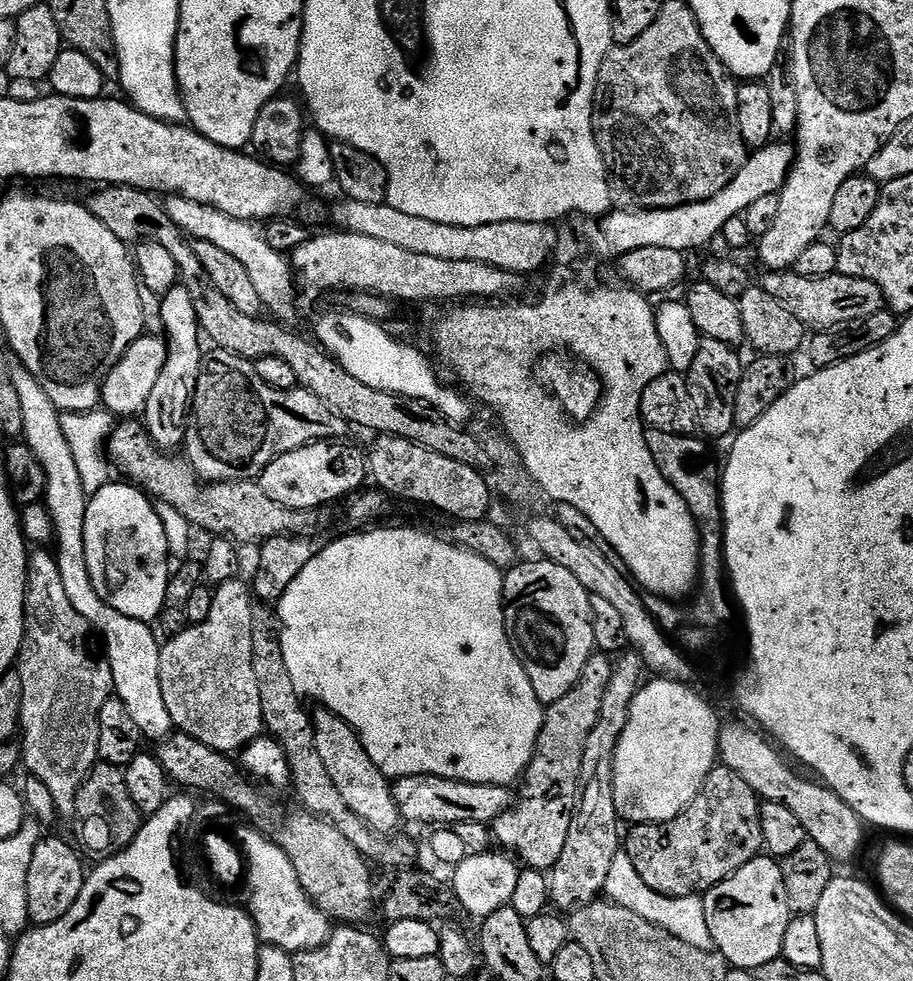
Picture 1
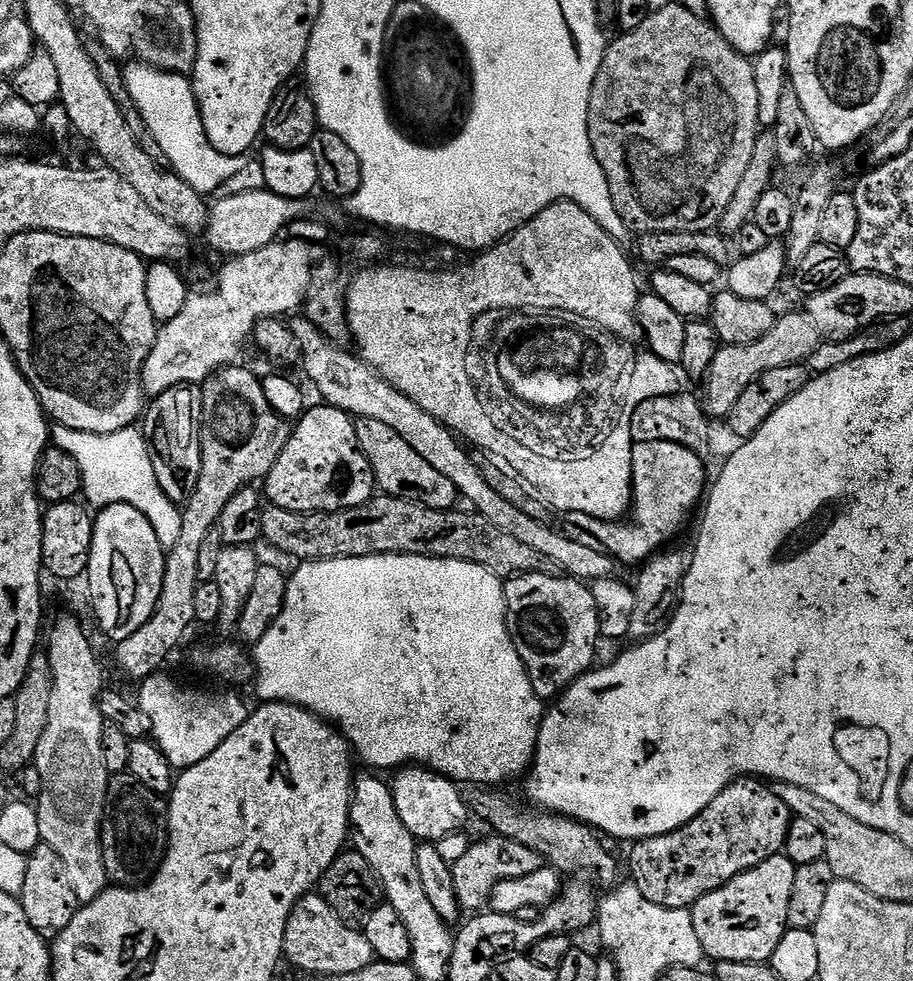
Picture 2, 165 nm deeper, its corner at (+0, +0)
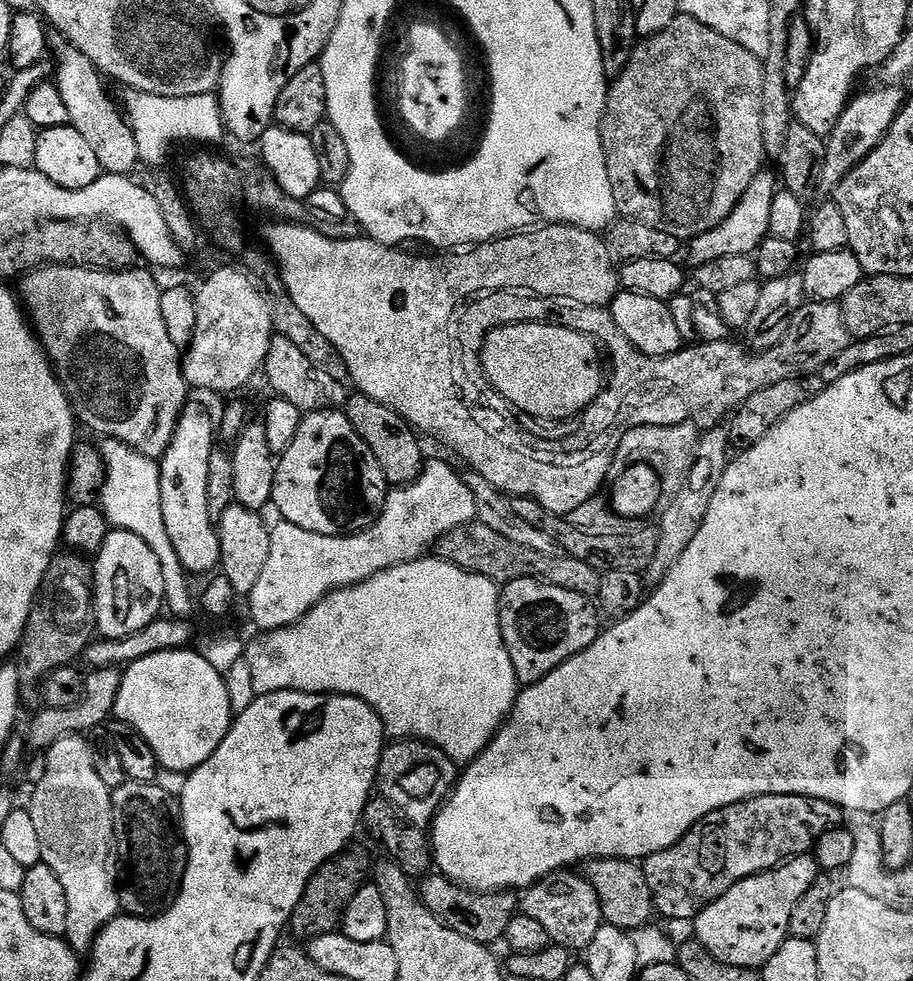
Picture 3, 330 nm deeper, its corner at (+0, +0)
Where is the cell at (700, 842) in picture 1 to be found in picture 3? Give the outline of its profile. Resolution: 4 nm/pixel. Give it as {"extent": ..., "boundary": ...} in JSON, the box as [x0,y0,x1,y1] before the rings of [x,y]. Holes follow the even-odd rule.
{"extent":[642,796,846,921],"boundary":[[[752,796],[749,800],[722,806],[700,819],[674,846],[644,857],[642,867],[646,874],[646,886],[650,886],[653,909],[668,920],[695,921],[706,905],[717,900],[738,882],[777,868],[794,856],[811,853],[817,837],[831,828],[841,827],[845,823],[844,819],[846,813],[843,808],[809,796]]]}

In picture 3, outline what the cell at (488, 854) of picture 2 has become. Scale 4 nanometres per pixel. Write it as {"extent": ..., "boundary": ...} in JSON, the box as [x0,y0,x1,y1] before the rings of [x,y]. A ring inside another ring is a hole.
{"extent":[418,874,518,946],"boundary":[[[443,874],[432,875],[425,875],[419,881],[418,891],[420,900],[428,907],[430,914],[434,914],[434,918],[450,926],[450,930],[458,930],[458,934],[462,934],[462,938],[470,938],[470,942],[492,946],[495,945],[495,940],[503,941],[506,926],[510,926],[510,918],[518,912],[518,896],[515,891],[469,890]]]}

